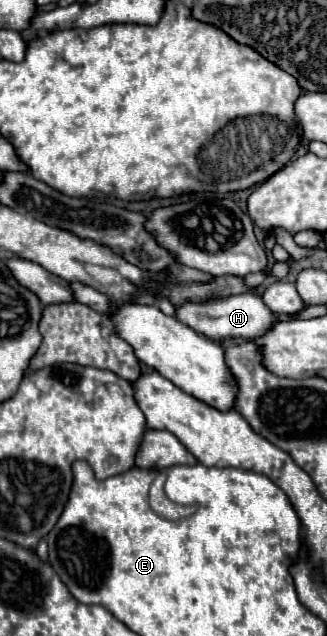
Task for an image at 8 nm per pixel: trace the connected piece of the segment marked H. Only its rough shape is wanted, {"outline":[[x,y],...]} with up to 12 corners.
{"outline":[[244,293],[176,307],[208,339],[262,337],[276,315]]}

